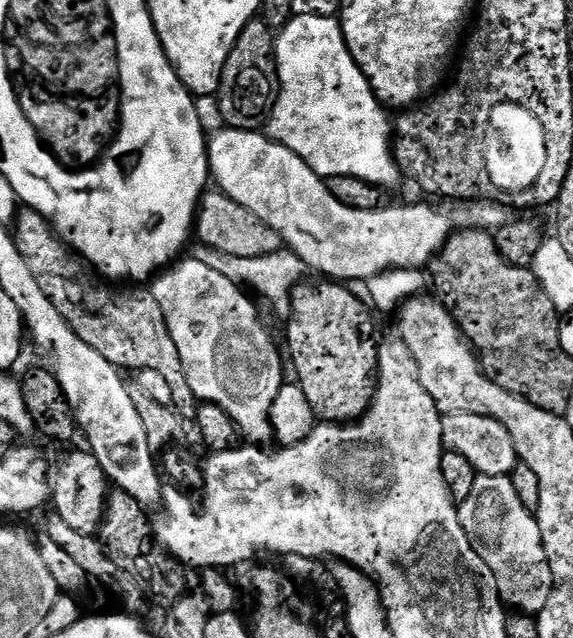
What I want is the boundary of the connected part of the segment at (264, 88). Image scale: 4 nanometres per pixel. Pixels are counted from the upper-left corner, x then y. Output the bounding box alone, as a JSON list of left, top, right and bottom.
[218,18,280,132]

